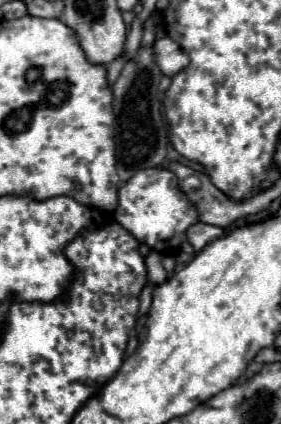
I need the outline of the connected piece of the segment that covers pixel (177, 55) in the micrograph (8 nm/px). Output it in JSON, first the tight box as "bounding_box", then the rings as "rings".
{"bounding_box":[153,36,187,76],"rings":[[[169,36],[155,40],[153,50],[157,54],[157,64],[163,74],[175,76],[175,72],[187,68],[187,52],[183,52],[183,48],[179,48],[179,44],[175,44],[175,40],[171,40]]]}

